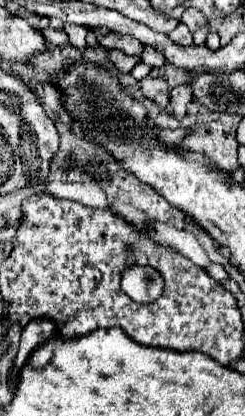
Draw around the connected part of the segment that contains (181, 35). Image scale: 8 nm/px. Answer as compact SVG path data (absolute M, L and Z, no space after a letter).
M179 23L171 33L169 37L177 43L177 45L193 45L193 39L191 39L191 31L187 29L185 23Z

